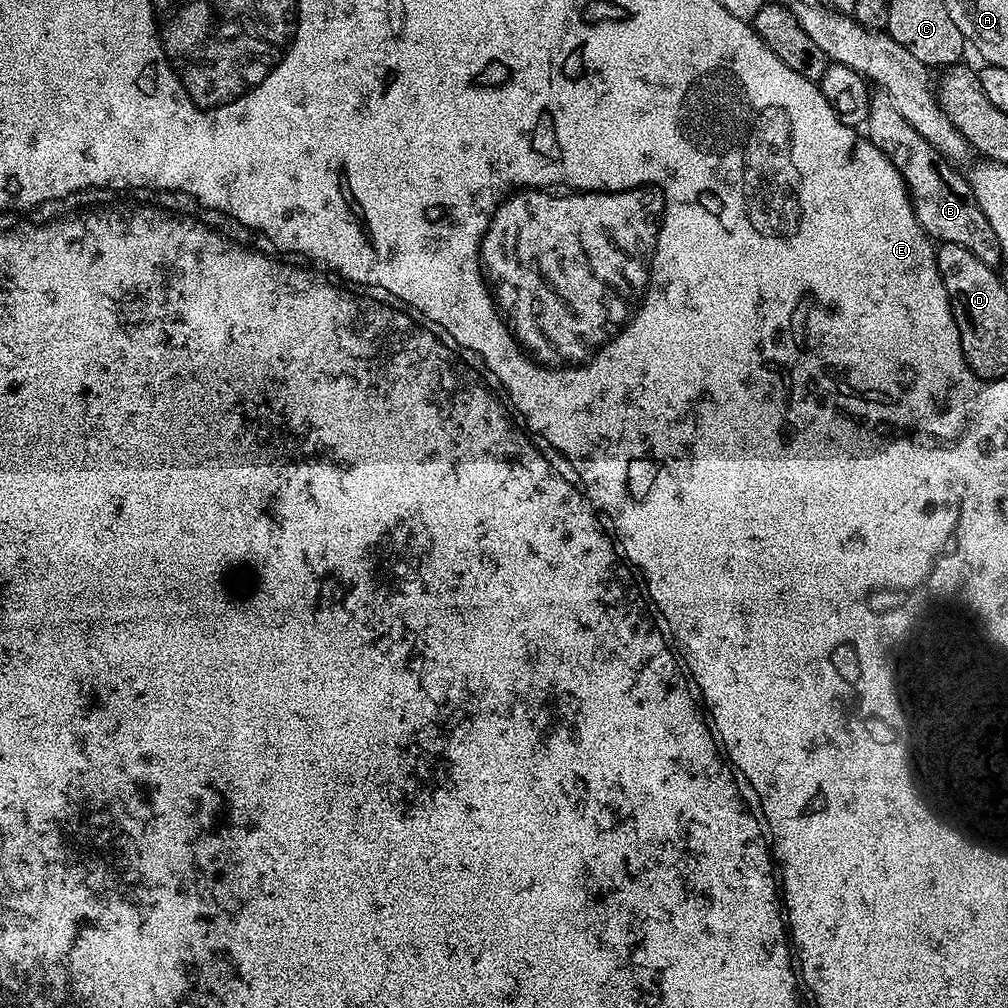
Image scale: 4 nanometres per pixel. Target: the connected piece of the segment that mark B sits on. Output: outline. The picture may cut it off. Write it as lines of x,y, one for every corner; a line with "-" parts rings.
879,90
872,92
866,136
900,171
912,197
916,220
927,236
936,242
966,246
974,258
982,258
987,264
996,266
1001,263
999,240
979,208
969,177
965,173
963,176
953,161
947,160
926,142
926,138
922,138
922,134
918,134
918,130
914,130
914,126
910,126
910,122
906,122
906,118
902,118
902,114
898,114
890,94

